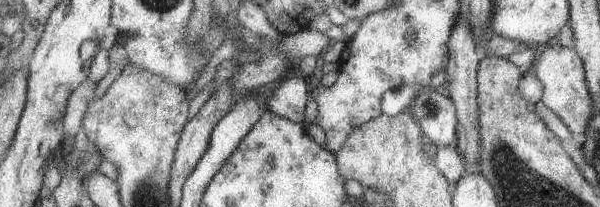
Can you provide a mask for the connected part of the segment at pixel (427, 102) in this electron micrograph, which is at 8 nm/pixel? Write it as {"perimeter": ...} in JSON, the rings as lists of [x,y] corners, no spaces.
{"perimeter":[[[431,88],[421,89],[415,97],[412,114],[421,123],[432,143],[440,146],[458,145],[457,107],[453,99]]]}

